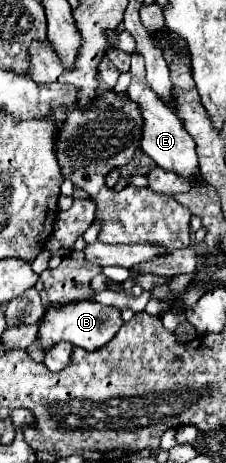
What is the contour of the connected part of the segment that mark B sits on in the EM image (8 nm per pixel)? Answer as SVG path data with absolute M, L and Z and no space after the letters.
M72 302L72 304L50 308L44 312L38 334L36 334L36 342L40 344L42 350L50 350L60 340L64 340L94 352L94 350L100 350L104 344L108 344L114 338L114 334L120 330L120 326L122 326L122 318L118 308L104 306L98 302Z

